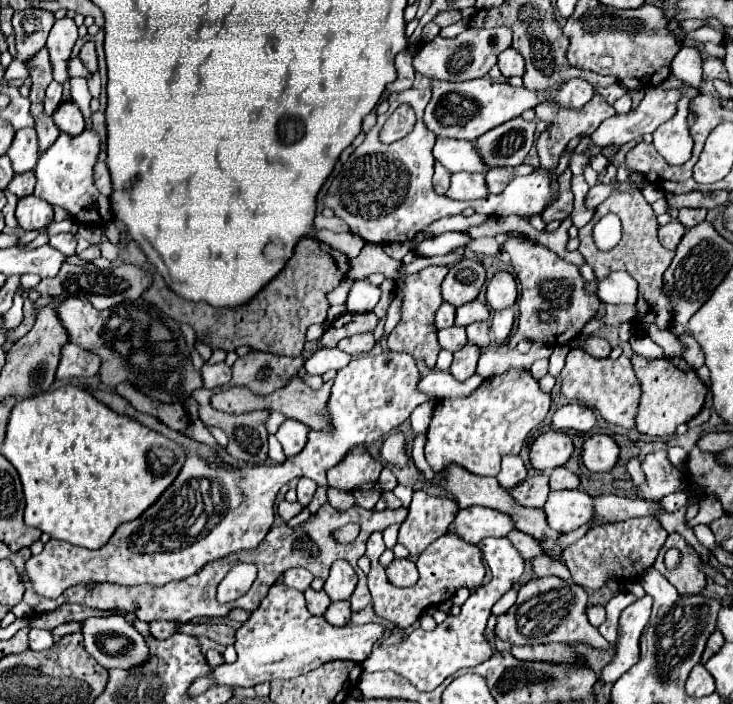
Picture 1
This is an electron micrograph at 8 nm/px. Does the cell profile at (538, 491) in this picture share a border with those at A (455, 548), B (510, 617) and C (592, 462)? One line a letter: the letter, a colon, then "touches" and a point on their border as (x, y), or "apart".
A: apart
B: apart
C: apart

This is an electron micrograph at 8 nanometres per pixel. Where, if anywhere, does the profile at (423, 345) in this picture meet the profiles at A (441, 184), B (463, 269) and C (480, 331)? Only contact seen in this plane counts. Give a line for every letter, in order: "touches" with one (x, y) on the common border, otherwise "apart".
A: apart
B: touches (441, 284)
C: apart

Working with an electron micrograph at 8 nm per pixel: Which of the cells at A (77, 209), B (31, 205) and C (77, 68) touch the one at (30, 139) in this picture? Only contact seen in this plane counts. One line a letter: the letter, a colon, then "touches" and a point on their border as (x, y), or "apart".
A: touches (37, 161)
B: apart
C: apart

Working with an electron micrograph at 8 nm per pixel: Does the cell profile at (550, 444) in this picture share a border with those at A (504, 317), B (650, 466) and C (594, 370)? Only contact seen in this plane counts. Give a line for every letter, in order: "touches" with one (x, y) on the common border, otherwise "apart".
A: apart
B: apart
C: apart

